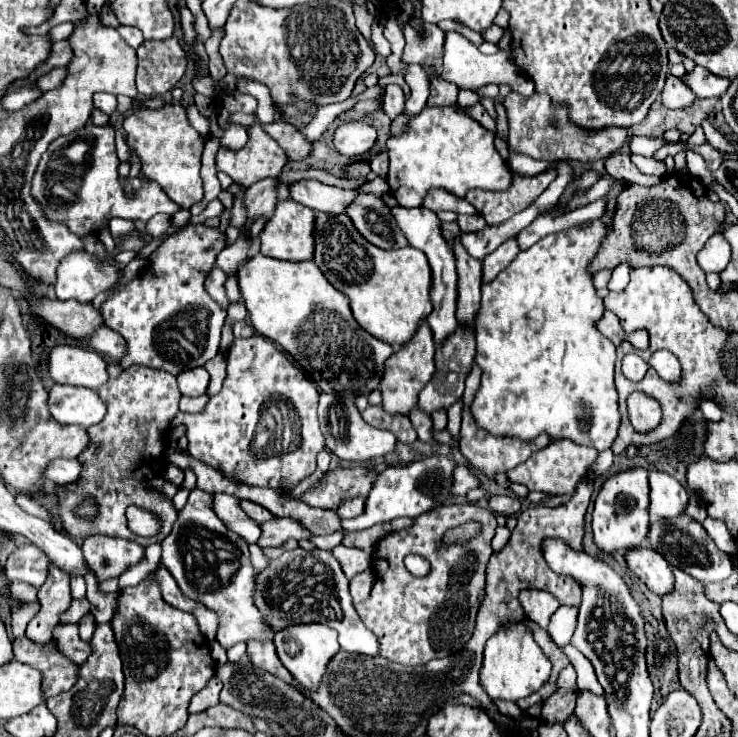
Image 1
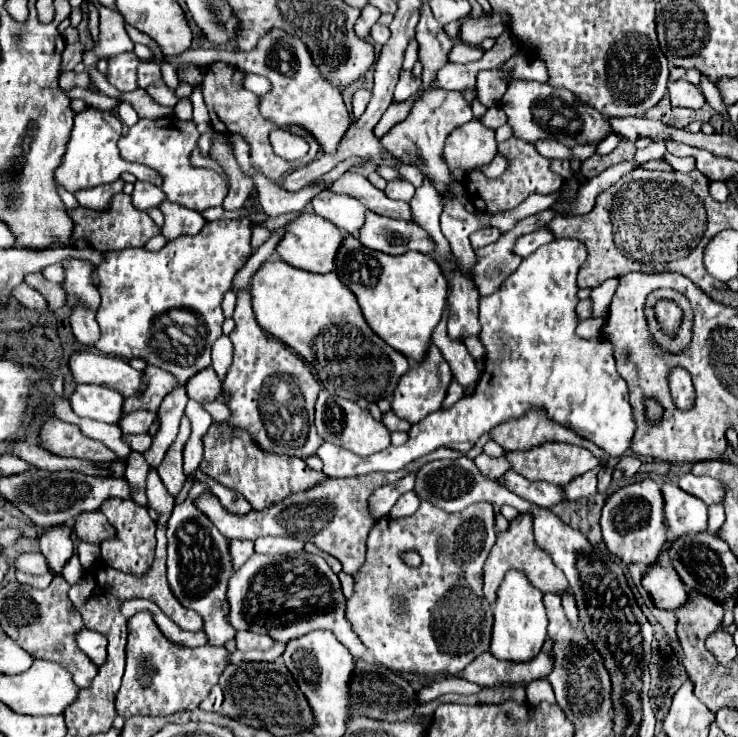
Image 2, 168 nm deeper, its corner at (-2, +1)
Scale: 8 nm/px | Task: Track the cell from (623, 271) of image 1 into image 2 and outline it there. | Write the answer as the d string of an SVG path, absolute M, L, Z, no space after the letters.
M612 278L612 280L602 282L596 290L590 292L592 318L602 318L608 312L608 306L610 306L610 300L612 300L612 296L616 292L616 286L618 286L618 280Z

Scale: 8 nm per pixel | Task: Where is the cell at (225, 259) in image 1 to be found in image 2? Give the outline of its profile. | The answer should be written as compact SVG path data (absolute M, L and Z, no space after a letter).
M212 62L208 68L206 68L206 74L204 74L204 80L202 80L202 96L204 96L204 102L208 106L208 112L210 112L210 120L212 120L212 128L216 132L222 132L222 134L240 134L246 138L246 142L250 144L250 158L252 158L252 166L262 170L272 182L280 180L282 176L290 174L292 170L296 168L302 168L304 164L312 162L318 152L320 152L320 144L316 142L316 138L312 134L308 134L304 128L300 126L290 126L288 130L304 136L310 144L310 152L302 158L302 160L294 160L294 162L288 162L284 158L278 158L274 152L272 152L272 146L270 146L270 140L268 140L268 134L276 128L274 122L266 120L264 116L256 114L256 106L260 106L260 98L256 94L252 94L250 90L244 88L244 76L246 72L232 66L232 64L226 64L226 62Z

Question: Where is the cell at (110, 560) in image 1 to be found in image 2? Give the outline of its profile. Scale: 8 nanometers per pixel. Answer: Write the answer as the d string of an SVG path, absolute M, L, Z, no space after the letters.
M96 510L96 512L82 512L74 520L74 530L80 540L86 540L90 544L100 544L100 540L106 540L112 536L112 526L108 524L106 516Z

